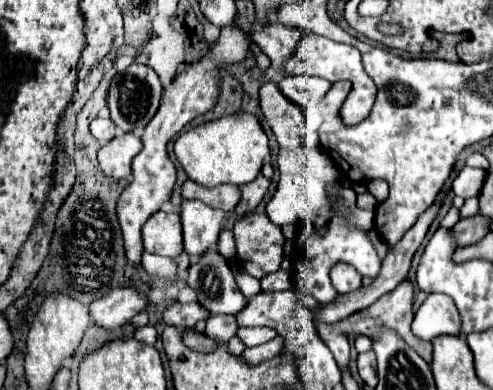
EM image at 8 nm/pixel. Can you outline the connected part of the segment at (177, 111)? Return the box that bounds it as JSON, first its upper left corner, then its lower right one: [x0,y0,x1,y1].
[117,25,251,265]

